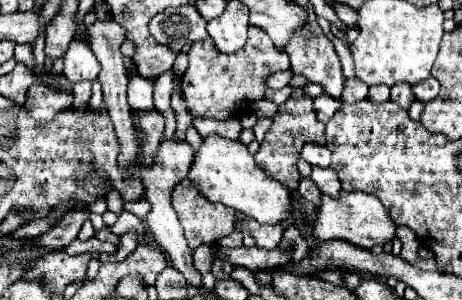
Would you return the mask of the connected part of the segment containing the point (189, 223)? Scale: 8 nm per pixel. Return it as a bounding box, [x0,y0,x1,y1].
[173,180,235,248]

